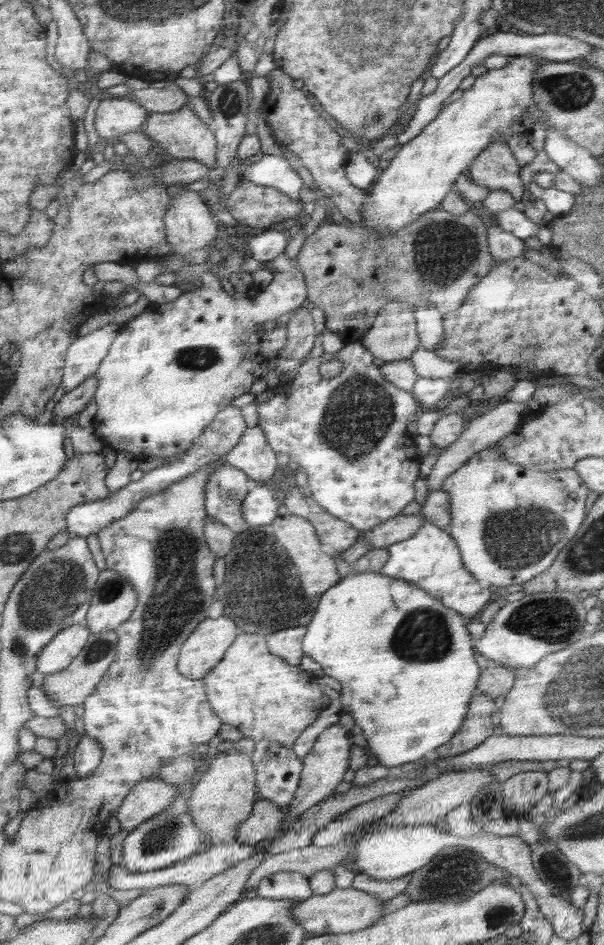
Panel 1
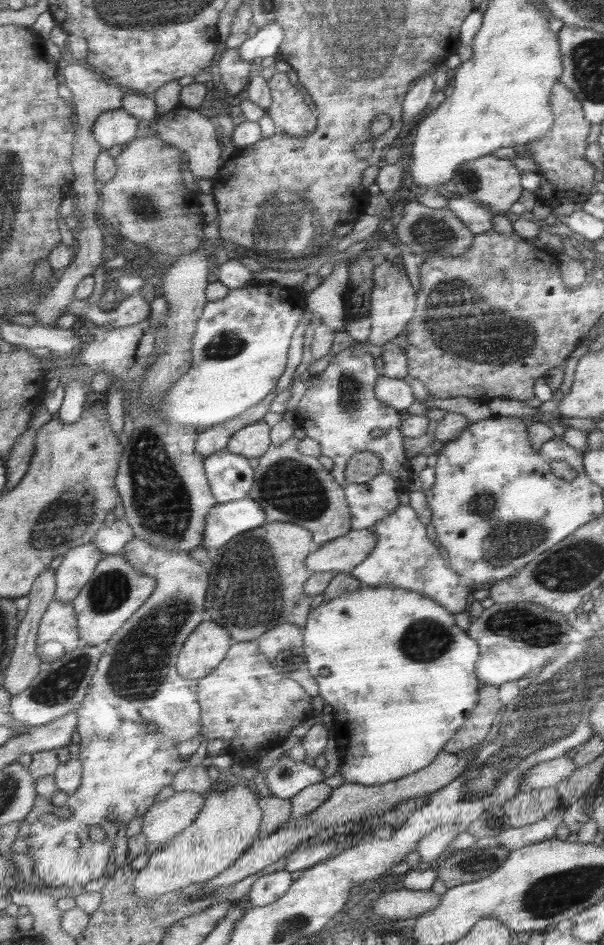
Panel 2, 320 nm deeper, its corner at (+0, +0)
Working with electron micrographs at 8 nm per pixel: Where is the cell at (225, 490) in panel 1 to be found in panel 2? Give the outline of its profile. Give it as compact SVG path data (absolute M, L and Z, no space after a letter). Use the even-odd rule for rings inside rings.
M224 450L207 456L203 462L206 463L212 495L218 504L247 497L254 484L248 457Z

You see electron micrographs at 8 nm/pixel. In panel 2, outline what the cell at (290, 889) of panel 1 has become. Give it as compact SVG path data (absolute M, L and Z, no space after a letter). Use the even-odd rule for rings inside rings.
M280 870L257 878L248 892L253 907L269 906L272 902L279 901L294 884L291 873Z

